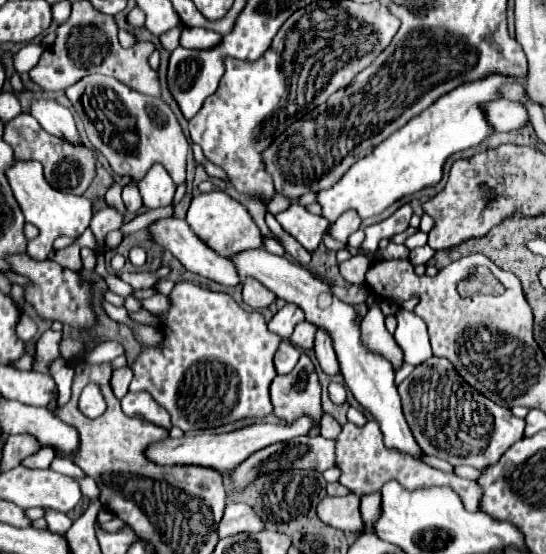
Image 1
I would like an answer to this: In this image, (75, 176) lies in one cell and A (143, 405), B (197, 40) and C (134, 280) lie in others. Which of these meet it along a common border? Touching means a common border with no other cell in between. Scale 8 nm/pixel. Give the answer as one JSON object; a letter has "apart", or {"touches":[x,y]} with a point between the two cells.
{"A":"apart","B":"apart","C":"apart"}

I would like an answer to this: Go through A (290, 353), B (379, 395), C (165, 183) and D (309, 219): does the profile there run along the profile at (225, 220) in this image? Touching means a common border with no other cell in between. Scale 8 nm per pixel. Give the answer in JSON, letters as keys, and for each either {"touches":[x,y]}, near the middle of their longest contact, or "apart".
{"A":"apart","B":{"touches":[245,249]},"C":"apart","D":"apart"}

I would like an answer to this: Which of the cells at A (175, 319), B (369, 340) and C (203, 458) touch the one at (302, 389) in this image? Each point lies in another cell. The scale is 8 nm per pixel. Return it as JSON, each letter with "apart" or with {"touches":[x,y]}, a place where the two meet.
{"A":{"touches":[269,393]},"B":"apart","C":{"touches":[302,415]}}

